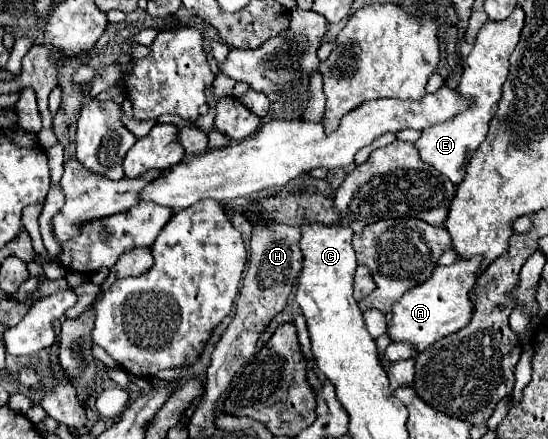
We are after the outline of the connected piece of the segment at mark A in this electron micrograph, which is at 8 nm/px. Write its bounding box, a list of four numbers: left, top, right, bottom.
[386,257,480,353]

